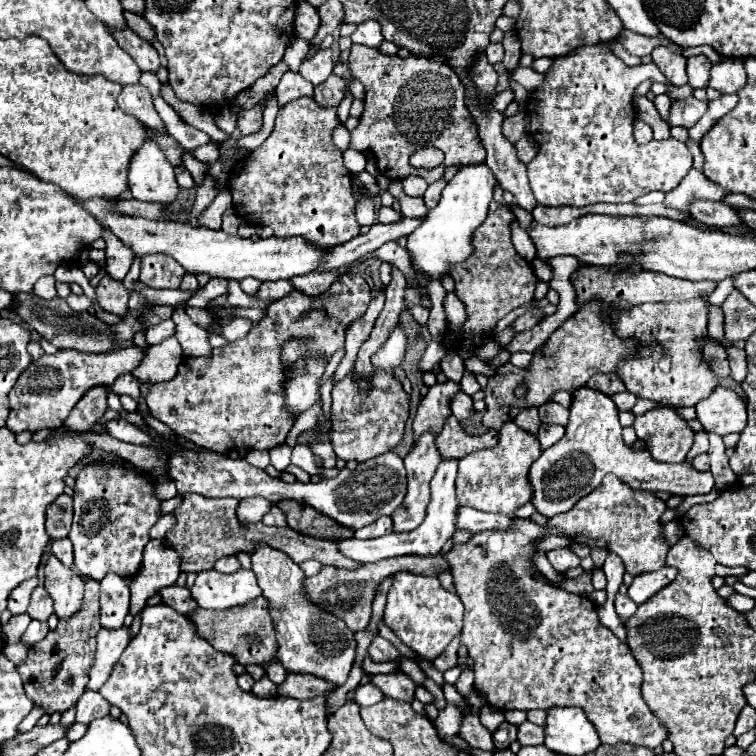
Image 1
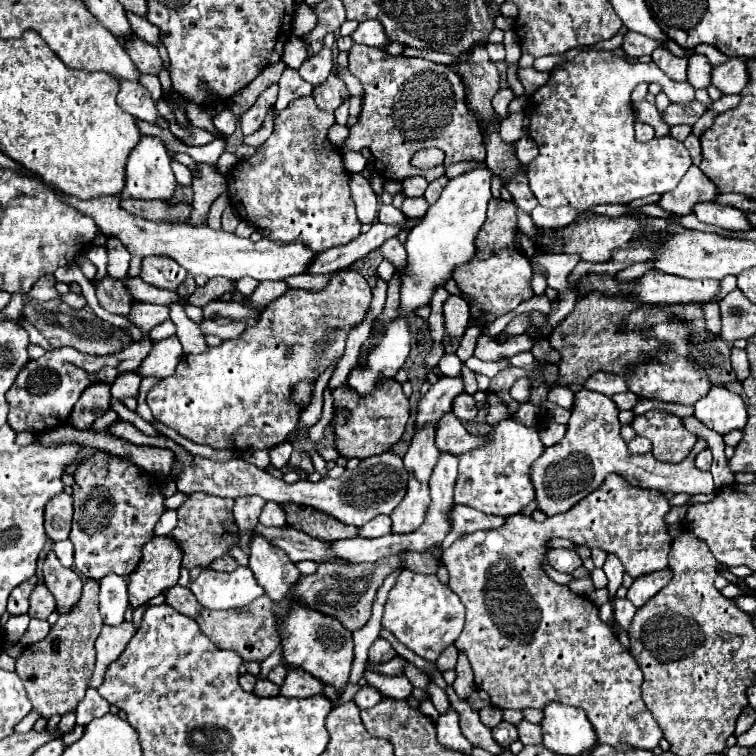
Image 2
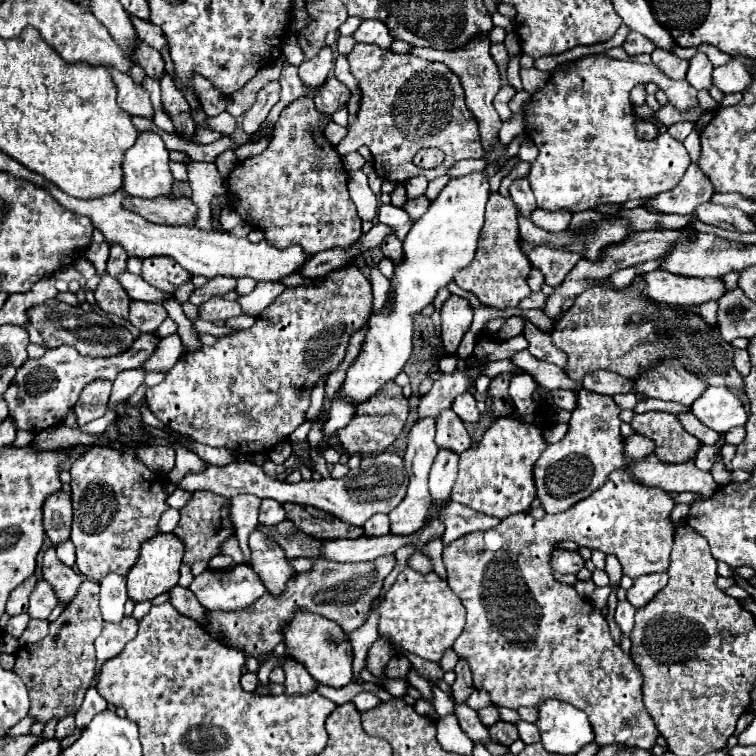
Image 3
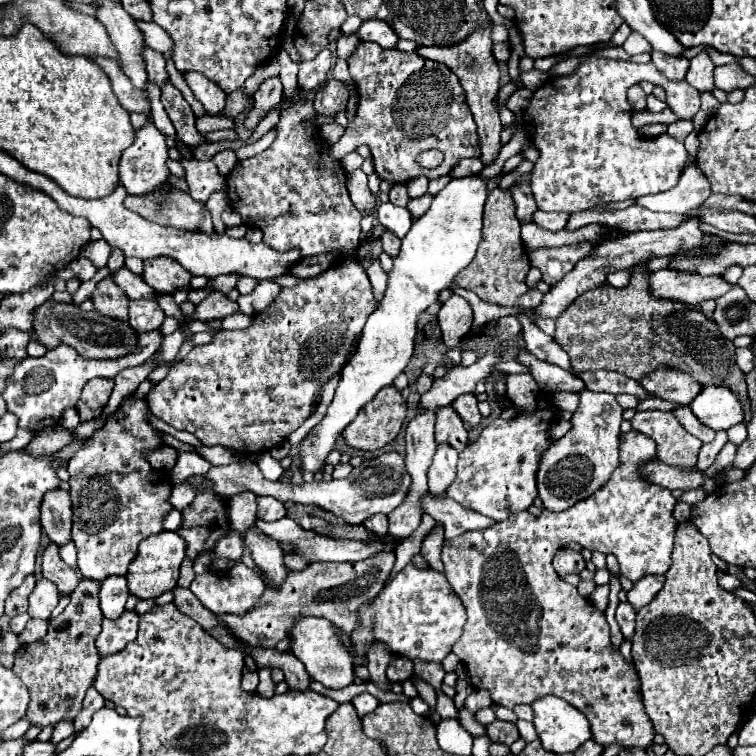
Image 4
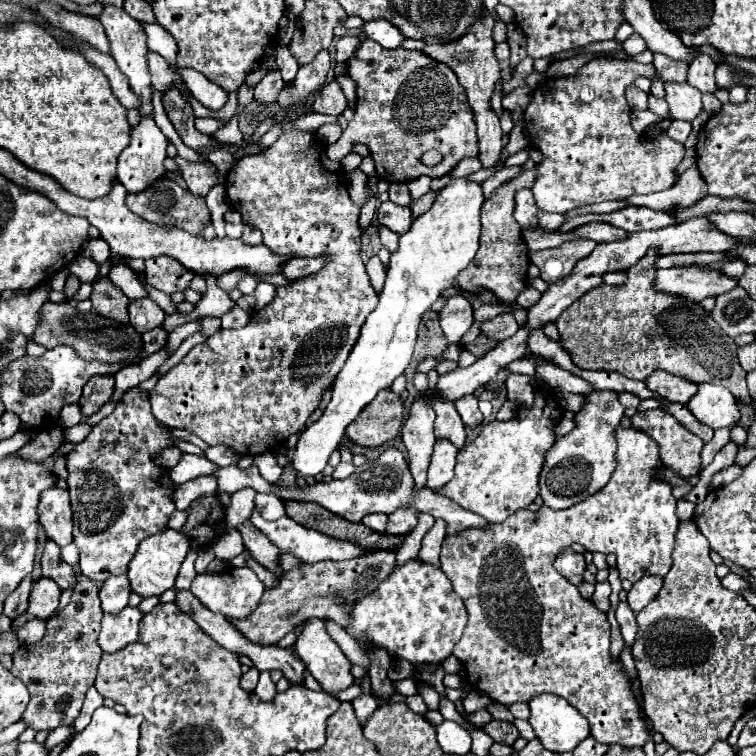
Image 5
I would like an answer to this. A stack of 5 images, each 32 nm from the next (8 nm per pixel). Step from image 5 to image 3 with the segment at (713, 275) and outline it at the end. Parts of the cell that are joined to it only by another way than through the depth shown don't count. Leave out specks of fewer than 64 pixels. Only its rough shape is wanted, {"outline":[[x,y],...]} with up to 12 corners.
{"outline":[[664,270],[642,276],[642,296],[656,304],[704,304],[724,294],[718,278]]}

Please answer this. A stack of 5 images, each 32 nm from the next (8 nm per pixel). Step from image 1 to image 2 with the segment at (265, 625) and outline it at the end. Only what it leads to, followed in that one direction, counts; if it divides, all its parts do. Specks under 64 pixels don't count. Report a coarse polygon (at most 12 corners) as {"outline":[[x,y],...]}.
{"outline":[[280,604],[200,610],[194,620],[216,646],[262,662],[278,646]]}

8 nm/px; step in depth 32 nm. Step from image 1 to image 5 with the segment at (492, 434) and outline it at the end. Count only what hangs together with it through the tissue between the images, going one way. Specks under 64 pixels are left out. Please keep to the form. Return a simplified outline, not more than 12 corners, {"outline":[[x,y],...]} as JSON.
{"outline":[[434,398],[436,436],[464,448],[466,428],[454,402]]}

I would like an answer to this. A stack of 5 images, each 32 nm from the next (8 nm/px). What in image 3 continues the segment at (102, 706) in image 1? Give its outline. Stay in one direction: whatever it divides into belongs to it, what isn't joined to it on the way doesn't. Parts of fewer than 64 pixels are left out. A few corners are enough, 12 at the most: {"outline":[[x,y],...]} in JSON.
{"outline":[[94,686],[76,716],[78,728],[88,726],[94,714],[108,708],[106,700]]}

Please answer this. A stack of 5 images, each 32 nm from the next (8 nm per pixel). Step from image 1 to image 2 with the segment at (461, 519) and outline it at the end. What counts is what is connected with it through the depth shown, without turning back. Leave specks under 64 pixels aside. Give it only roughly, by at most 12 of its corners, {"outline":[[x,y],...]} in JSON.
{"outline":[[454,506],[452,530],[442,549],[460,534],[492,530],[506,524],[504,516],[488,516],[468,506]]}

